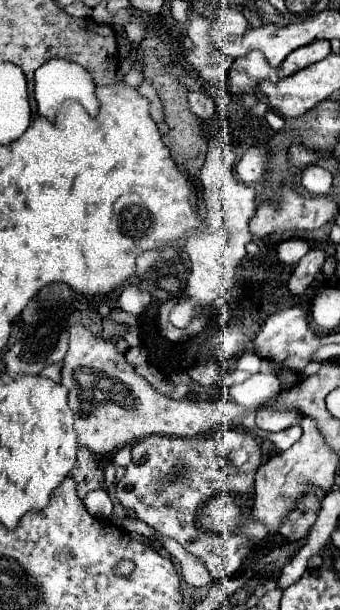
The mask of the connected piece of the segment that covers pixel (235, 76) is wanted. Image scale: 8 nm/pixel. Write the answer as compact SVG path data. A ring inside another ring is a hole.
M249 51L245 57L237 57L229 71L229 87L235 89L241 97L247 97L245 89L251 89L253 95L259 95L257 89L263 81L277 83L277 69L265 63L265 57L259 51Z

